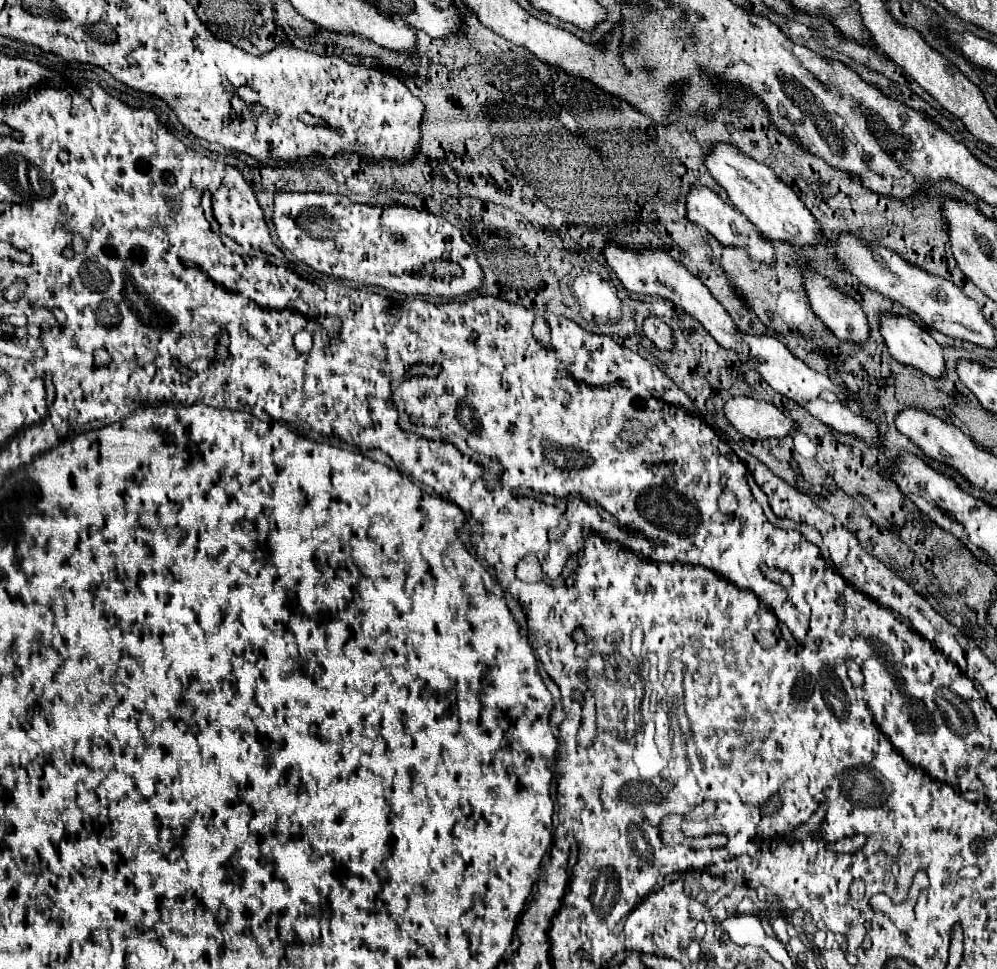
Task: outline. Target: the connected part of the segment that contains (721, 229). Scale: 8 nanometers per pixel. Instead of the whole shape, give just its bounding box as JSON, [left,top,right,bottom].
[687,185,775,263]

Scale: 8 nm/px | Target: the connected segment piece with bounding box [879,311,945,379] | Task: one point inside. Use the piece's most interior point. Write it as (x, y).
(908, 343)

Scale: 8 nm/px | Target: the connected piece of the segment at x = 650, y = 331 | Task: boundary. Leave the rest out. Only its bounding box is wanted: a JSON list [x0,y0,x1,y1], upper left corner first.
[643,317,673,349]

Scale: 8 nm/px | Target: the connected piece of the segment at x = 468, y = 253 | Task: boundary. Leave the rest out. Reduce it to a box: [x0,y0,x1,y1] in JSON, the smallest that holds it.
[275,193,483,297]

